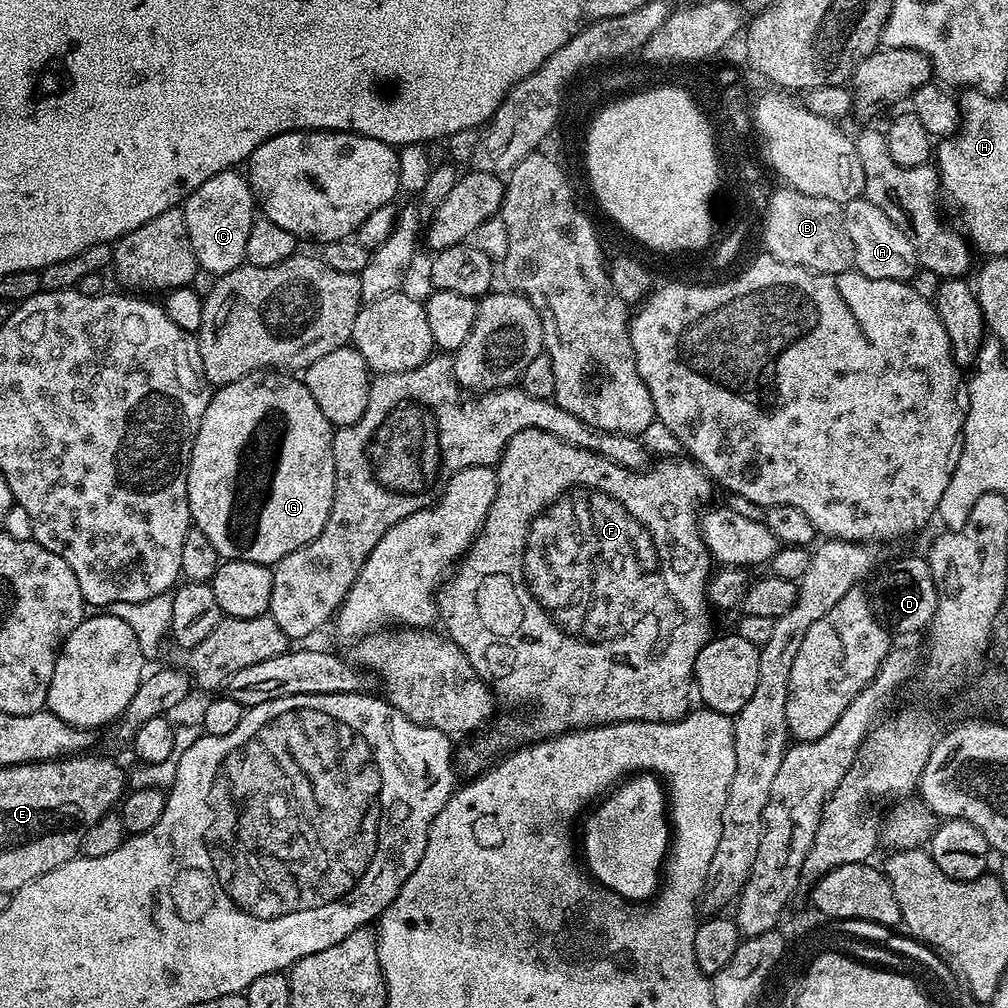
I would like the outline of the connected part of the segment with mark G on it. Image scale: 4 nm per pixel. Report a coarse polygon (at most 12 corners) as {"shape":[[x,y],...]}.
{"shape":[[303,379],[211,393],[188,463],[221,561],[326,526],[334,426]]}

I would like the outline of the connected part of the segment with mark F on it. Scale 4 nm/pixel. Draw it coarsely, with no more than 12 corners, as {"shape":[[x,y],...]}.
{"shape":[[510,438],[439,589],[529,704],[459,745],[688,715],[714,636],[695,460]]}

